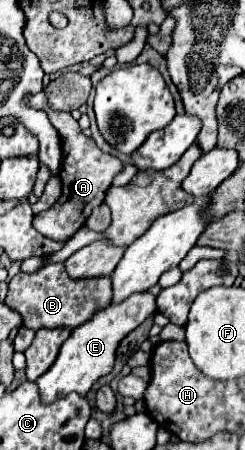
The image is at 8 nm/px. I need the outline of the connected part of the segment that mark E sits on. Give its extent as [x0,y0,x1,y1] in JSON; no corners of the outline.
[36,291,156,403]

